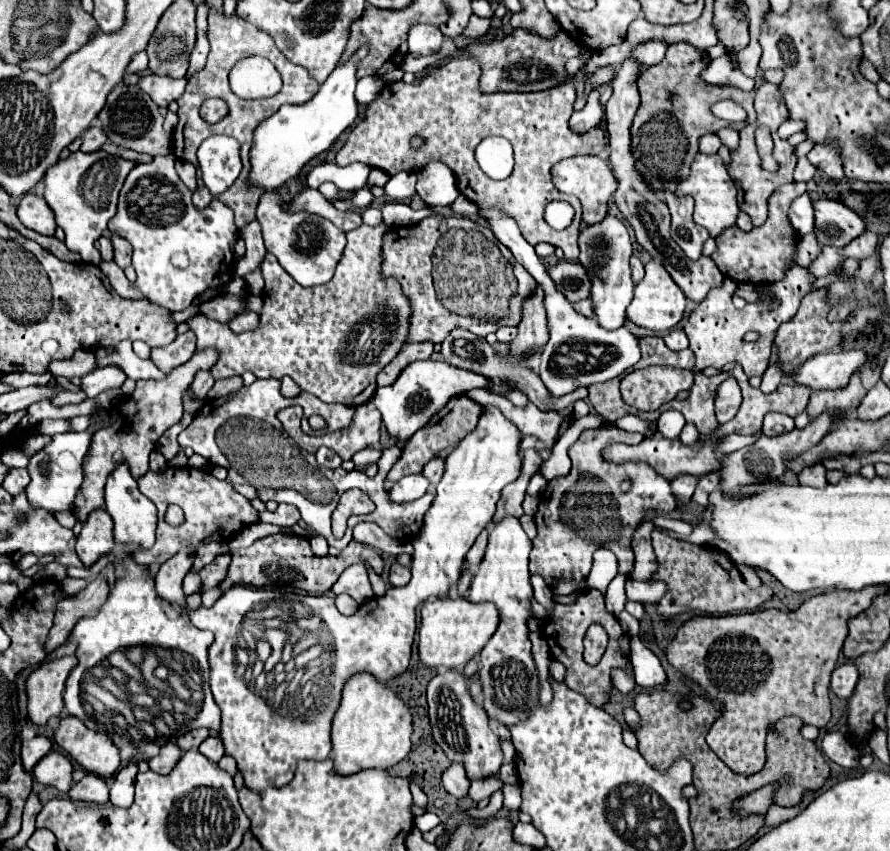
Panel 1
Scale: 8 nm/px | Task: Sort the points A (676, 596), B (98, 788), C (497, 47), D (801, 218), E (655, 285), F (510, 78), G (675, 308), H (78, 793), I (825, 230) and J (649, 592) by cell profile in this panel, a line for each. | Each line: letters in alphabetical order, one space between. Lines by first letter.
A
B H
C F
D
E G
I
J

